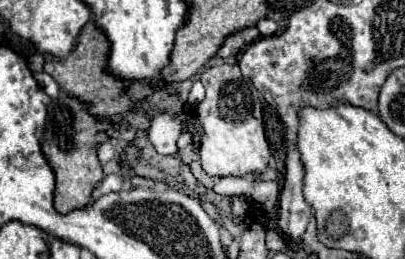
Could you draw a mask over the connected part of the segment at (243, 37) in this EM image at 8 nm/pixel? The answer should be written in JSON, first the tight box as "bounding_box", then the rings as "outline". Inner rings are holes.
{"bounding_box":[216,27,260,59],"outline":[[[246,27],[246,29],[242,29],[242,31],[230,35],[230,37],[222,43],[222,47],[218,49],[216,57],[222,57],[222,59],[224,59],[224,57],[232,57],[232,55],[240,53],[246,45],[250,45],[252,41],[256,41],[258,37],[260,37],[258,27]]]}

